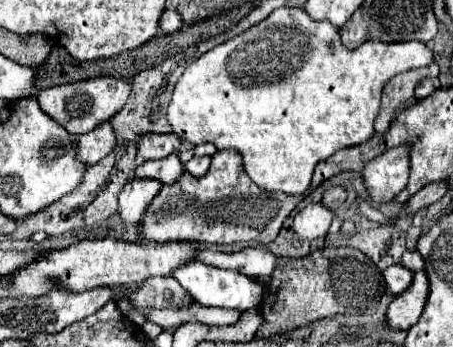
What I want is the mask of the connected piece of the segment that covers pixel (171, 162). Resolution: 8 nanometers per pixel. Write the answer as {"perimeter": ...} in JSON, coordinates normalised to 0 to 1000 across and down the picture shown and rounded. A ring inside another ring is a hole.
{"perimeter":[[[386,441],[347,464],[320,464],[298,487],[298,510],[307,516],[342,516],[360,533],[382,533],[404,499],[404,476]]]}

